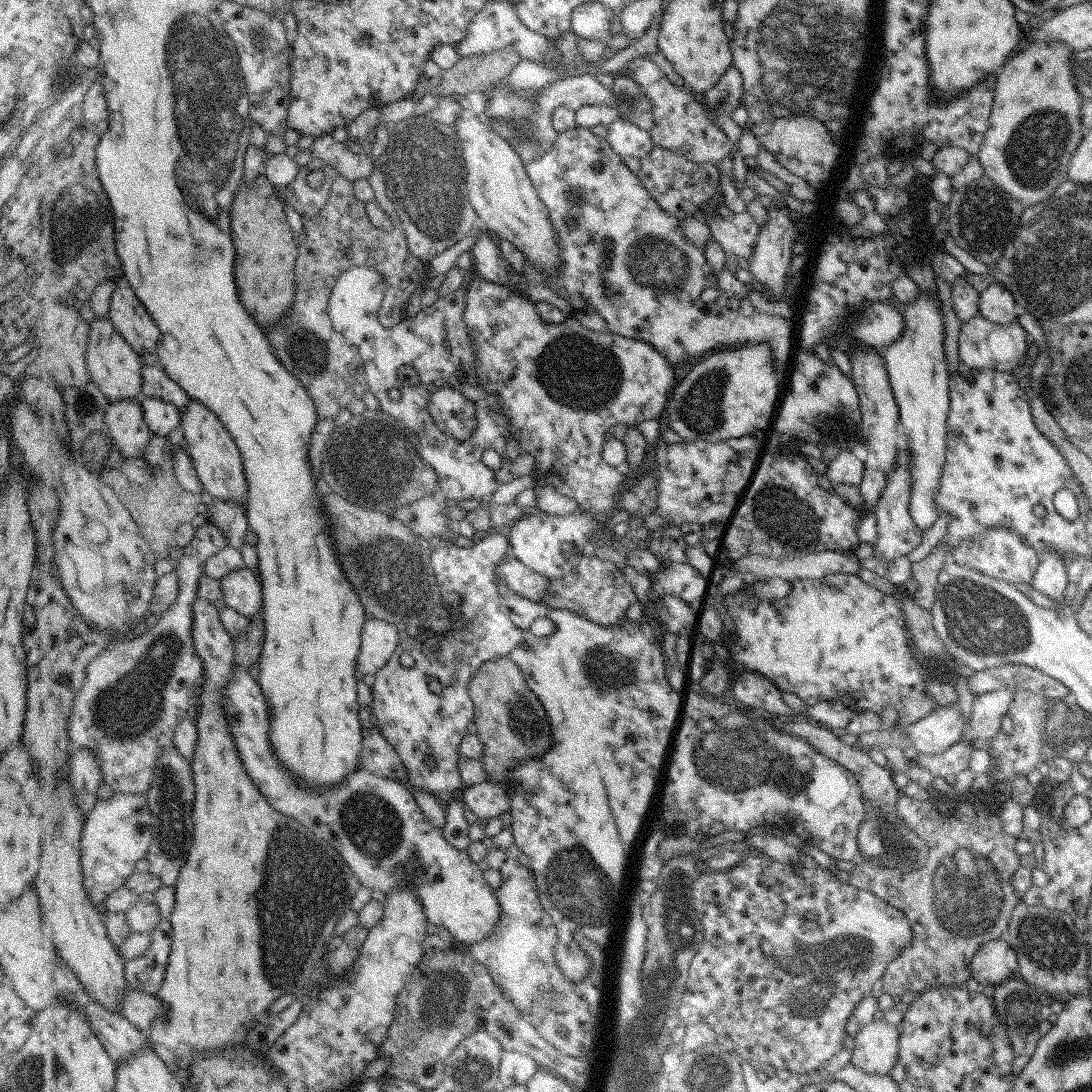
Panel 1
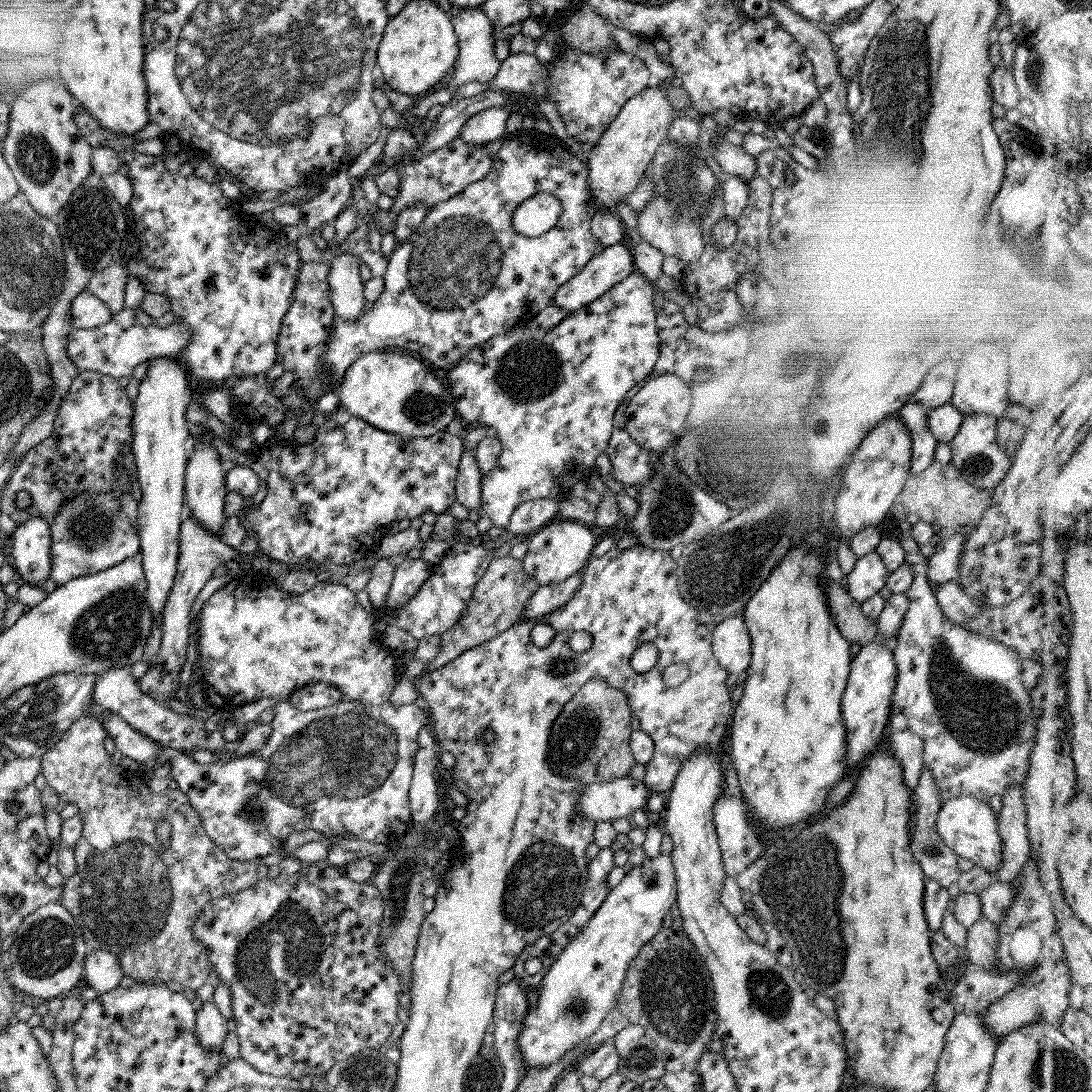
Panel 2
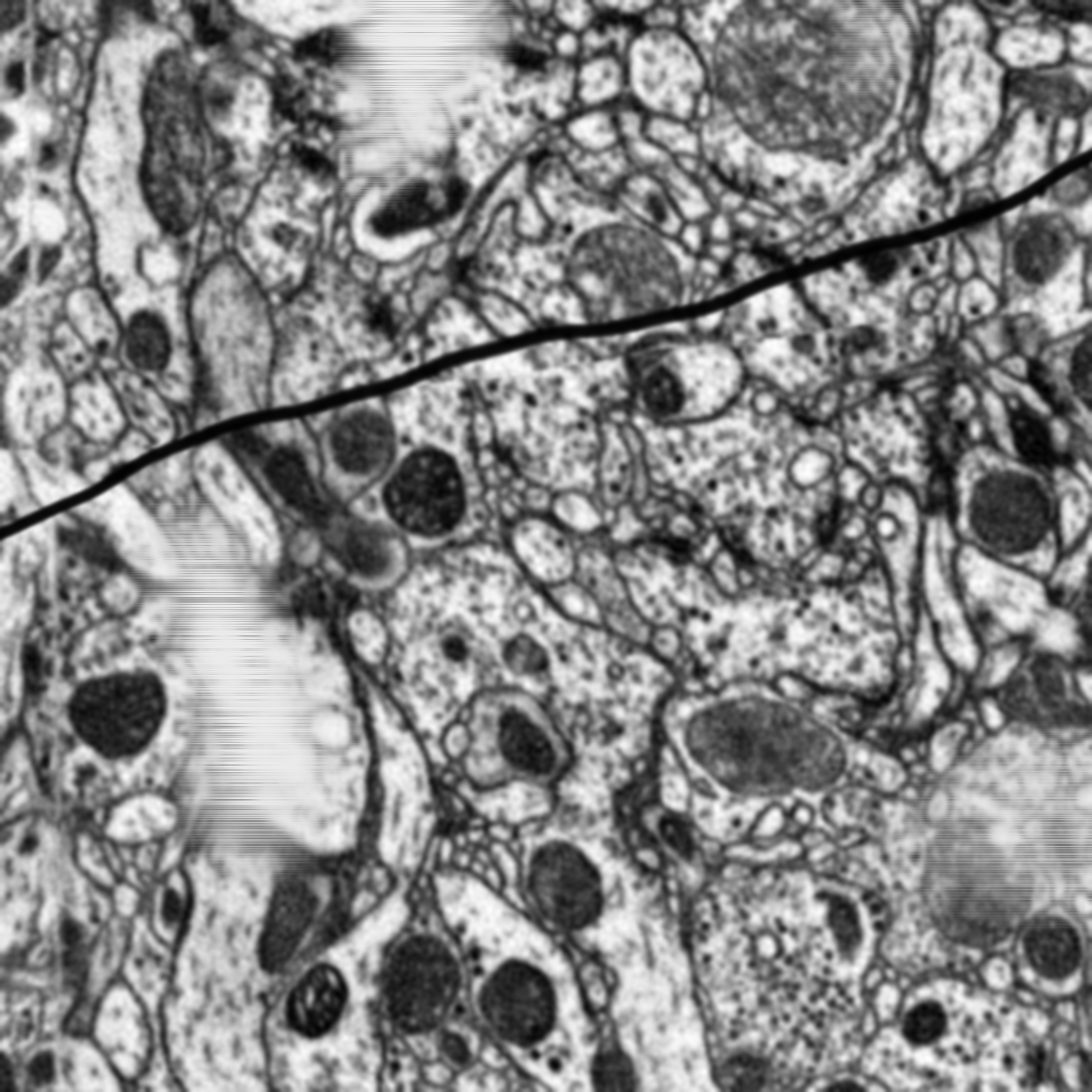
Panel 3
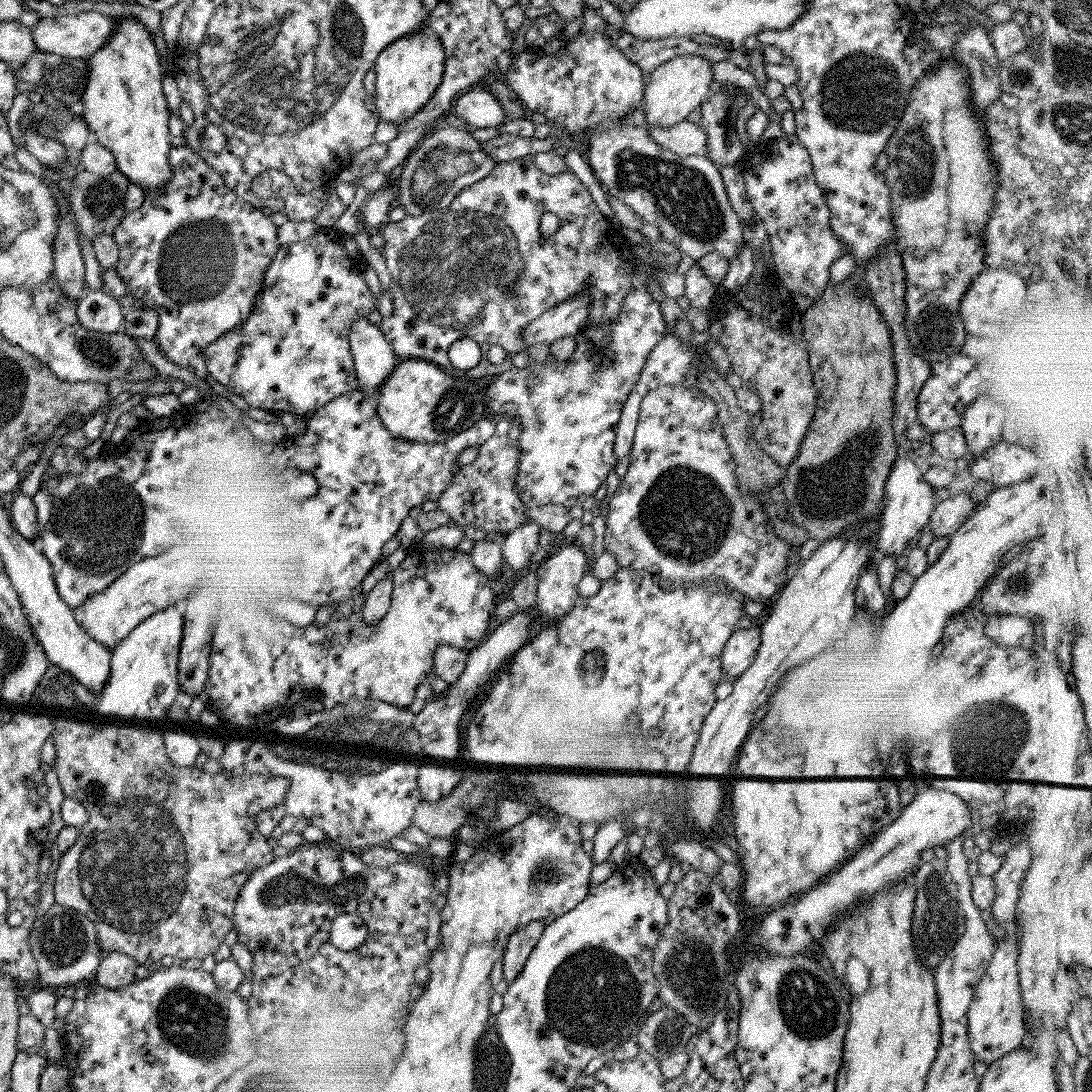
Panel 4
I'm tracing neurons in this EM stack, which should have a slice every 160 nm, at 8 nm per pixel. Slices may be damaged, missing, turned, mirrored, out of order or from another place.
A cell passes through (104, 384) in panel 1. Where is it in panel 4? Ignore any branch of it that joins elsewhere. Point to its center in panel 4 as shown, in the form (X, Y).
(980, 426)

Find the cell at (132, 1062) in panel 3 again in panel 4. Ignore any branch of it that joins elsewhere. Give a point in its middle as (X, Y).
(993, 1025)

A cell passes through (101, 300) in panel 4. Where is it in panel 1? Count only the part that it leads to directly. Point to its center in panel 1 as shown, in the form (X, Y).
(996, 304)

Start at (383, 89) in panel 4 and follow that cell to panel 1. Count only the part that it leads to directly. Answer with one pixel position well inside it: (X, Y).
(693, 40)

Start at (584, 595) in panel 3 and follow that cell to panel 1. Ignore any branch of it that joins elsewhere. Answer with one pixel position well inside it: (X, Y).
(523, 581)

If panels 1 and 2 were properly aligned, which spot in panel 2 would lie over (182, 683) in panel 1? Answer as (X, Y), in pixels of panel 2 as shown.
(913, 682)

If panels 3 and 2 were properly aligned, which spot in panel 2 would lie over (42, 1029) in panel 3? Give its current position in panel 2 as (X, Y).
(1063, 1034)

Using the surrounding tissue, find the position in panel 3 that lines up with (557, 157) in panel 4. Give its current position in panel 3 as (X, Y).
(524, 170)

